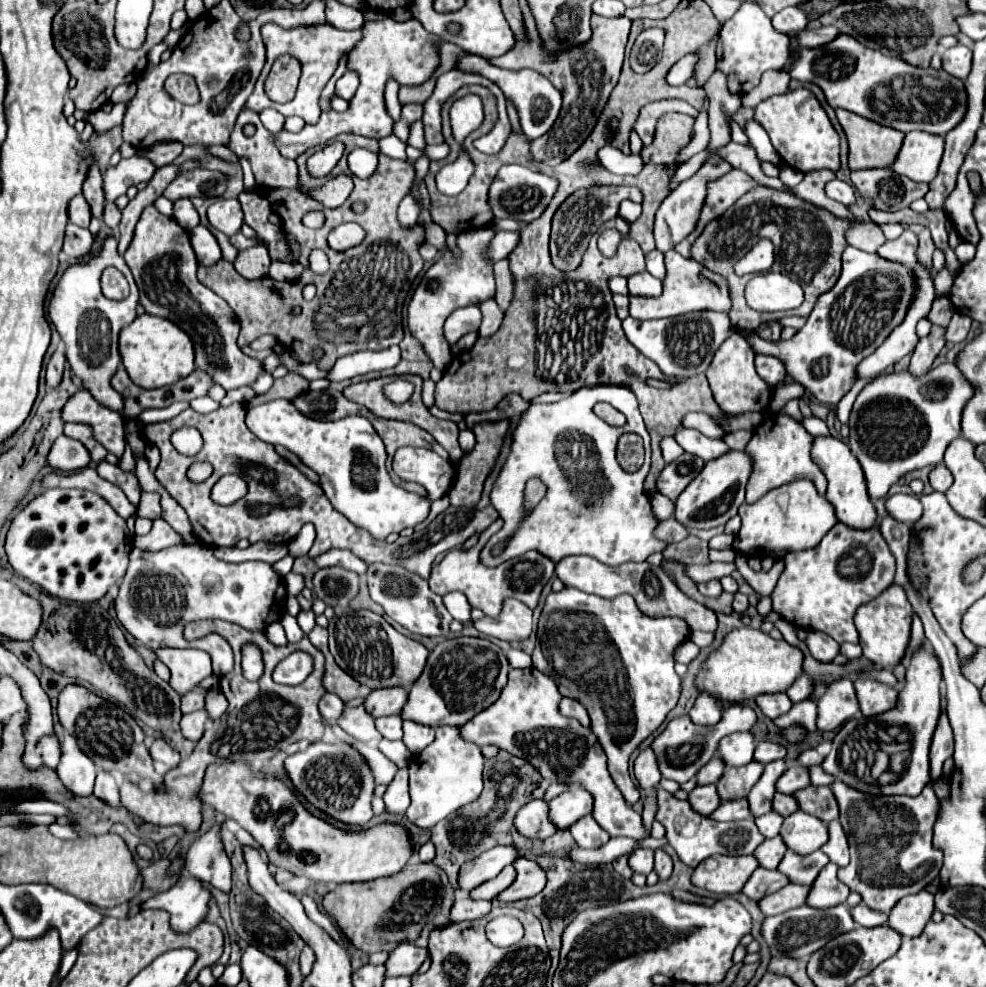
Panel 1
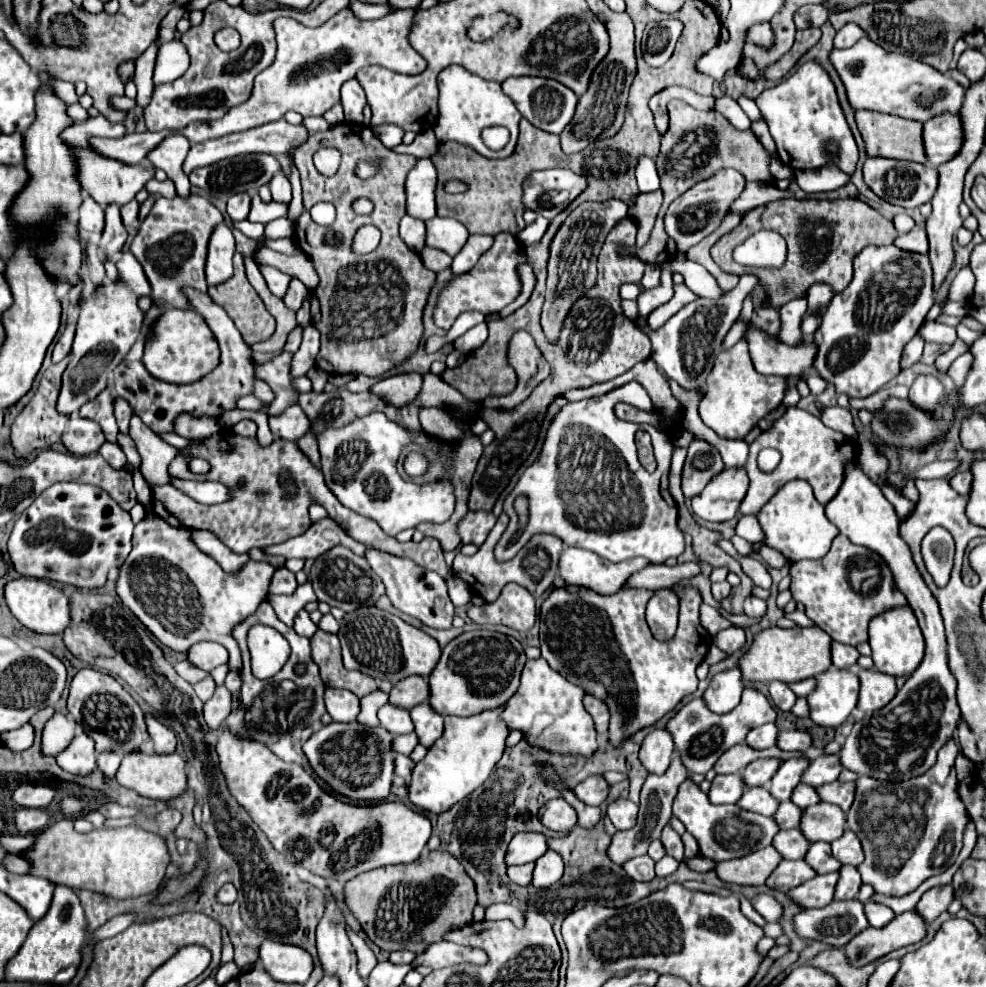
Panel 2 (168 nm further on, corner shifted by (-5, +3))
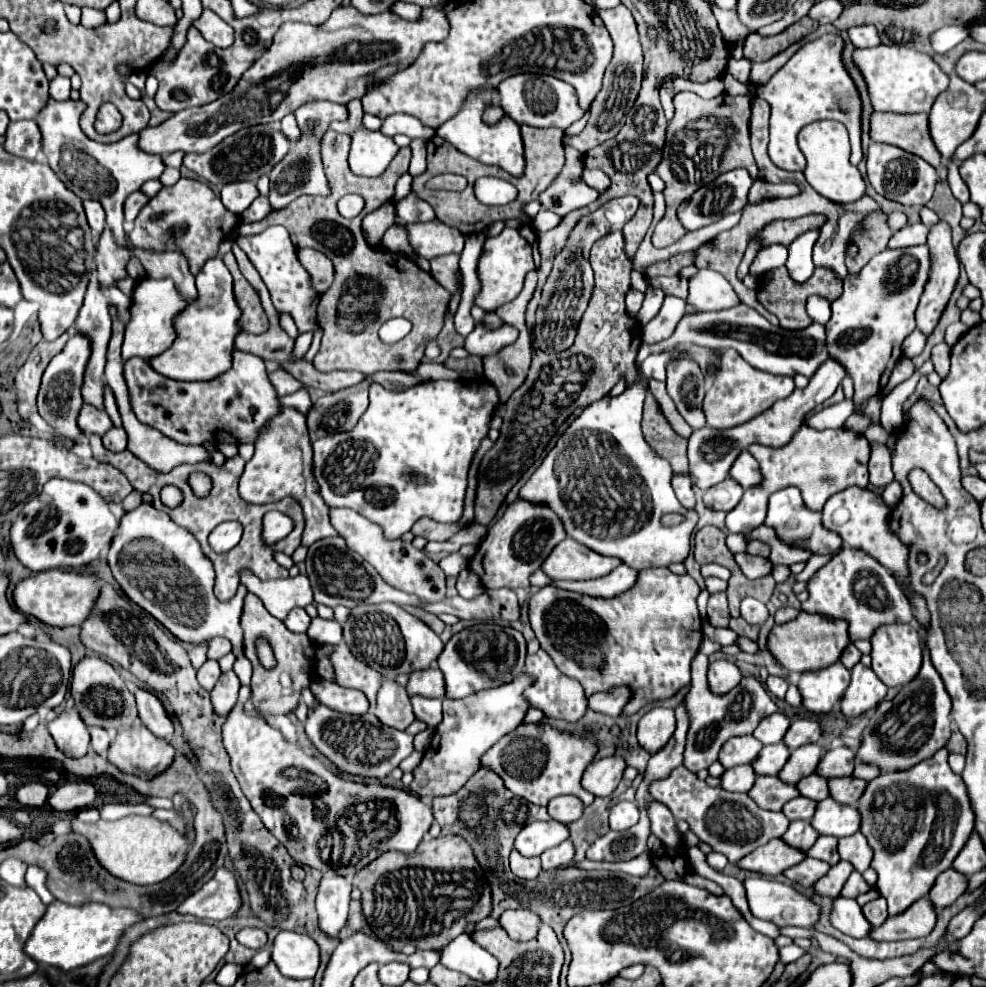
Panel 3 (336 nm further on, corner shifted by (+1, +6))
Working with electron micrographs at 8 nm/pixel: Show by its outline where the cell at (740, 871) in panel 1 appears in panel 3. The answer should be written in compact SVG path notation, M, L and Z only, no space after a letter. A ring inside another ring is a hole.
M774 838L766 846L754 850L746 858L742 858L742 862L738 862L738 866L752 870L752 872L760 872L764 876L778 876L784 870L800 864L804 858L806 858L806 852L802 852L794 846L788 846L780 838Z

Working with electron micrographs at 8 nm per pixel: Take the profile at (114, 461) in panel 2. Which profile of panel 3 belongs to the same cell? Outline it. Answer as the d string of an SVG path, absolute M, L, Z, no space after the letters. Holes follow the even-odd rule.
M112 428L102 436L102 442L112 452L122 452L126 448L126 430L124 428Z

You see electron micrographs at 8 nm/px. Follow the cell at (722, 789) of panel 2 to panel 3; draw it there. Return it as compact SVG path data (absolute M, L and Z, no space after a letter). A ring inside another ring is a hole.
M752 764L734 766L722 774L722 788L730 792L750 792L754 782L756 782L756 772Z

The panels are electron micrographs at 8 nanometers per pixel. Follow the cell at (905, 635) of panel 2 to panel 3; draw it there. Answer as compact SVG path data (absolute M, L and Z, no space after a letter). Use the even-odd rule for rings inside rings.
M890 624L882 626L874 632L872 642L872 670L874 674L888 686L904 686L912 682L922 666L922 642L920 642L920 632L918 628L912 628L910 624Z

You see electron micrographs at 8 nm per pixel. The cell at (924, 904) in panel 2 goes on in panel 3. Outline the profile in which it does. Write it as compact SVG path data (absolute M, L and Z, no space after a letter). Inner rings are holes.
M948 868L938 876L938 882L934 884L934 890L930 890L928 898L934 902L936 908L950 906L958 896L962 896L968 888L968 876L956 872L954 868Z

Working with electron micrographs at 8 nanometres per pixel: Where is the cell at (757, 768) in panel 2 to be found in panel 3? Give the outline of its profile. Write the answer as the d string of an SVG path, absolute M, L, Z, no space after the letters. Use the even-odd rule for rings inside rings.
M784 742L770 744L770 746L764 746L760 750L760 754L752 762L752 766L754 766L754 770L756 770L758 776L762 776L762 774L776 776L784 768L784 764L786 764L788 758L790 758L790 748Z

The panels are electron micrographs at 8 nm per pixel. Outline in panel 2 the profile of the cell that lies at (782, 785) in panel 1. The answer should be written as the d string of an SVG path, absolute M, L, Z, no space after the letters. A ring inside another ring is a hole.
M822 755L822 757L810 761L810 765L802 773L800 781L810 787L820 787L824 783L836 781L840 771L842 771L842 765L838 761L838 755Z

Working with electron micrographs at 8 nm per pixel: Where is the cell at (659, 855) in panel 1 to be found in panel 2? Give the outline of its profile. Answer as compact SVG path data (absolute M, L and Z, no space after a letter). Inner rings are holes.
M666 825L666 827L664 827L660 841L662 841L664 849L666 849L666 855L674 857L676 861L682 861L682 857L684 857L684 847L682 847L680 835L678 835L670 825Z

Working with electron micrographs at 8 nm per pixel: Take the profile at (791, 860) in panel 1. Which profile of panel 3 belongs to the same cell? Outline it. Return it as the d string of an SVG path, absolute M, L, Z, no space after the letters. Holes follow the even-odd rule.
M820 836L818 842L808 850L808 856L830 862L832 866L840 862L840 854L838 854L838 838L836 836Z

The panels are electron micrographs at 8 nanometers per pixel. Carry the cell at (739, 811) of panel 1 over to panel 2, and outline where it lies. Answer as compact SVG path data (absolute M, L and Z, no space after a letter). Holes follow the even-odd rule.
M754 787L754 789L746 789L744 795L740 797L740 801L736 803L740 809L752 811L752 813L760 813L760 815L774 815L778 801L762 787Z

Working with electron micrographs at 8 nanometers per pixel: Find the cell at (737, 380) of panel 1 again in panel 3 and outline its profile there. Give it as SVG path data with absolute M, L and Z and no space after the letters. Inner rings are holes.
M724 350L722 366L714 378L712 388L706 392L706 398L704 398L706 422L708 422L708 426L720 428L720 430L744 424L744 422L752 420L754 416L766 412L776 400L790 396L792 390L794 390L792 378L774 376L774 374L766 374L762 370L756 370L754 366L748 366L736 350Z

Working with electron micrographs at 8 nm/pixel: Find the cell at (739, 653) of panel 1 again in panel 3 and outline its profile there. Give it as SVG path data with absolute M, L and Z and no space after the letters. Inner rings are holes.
M800 612L798 618L772 628L768 638L768 652L788 672L806 672L806 670L820 670L838 662L848 644L850 636L846 620L834 620L820 614Z

